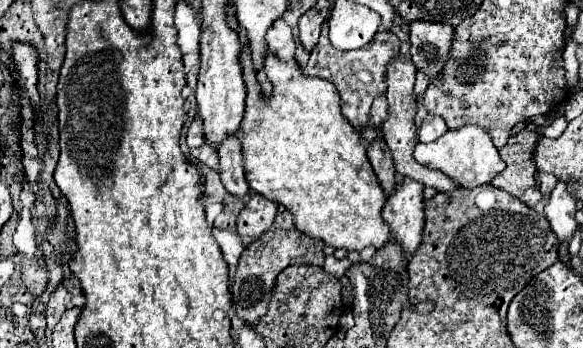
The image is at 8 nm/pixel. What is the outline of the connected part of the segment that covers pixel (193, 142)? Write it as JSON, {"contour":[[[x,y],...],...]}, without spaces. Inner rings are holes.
{"contour":[[[195,117],[189,131],[187,131],[187,145],[189,147],[199,147],[199,145],[205,145],[207,139],[203,135],[203,121],[201,117]]]}

